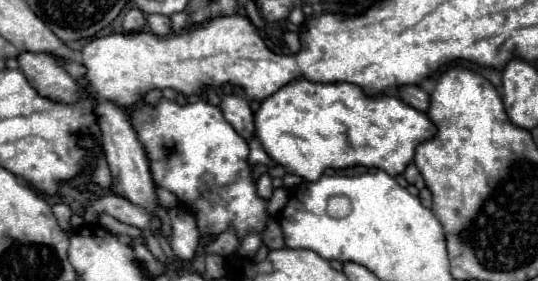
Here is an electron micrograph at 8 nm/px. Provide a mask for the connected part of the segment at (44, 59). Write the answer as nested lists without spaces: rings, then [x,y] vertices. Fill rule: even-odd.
[[[24,51],[18,57],[20,69],[28,83],[44,97],[62,103],[74,103],[78,99],[78,83],[62,65],[64,61],[52,53]]]

